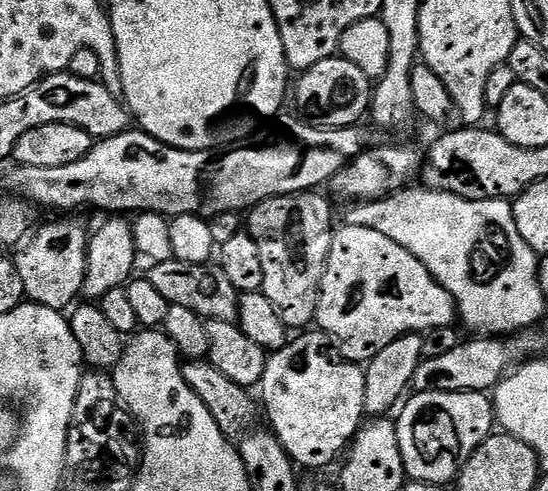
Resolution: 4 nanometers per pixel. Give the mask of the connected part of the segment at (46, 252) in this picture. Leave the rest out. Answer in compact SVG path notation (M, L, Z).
M58 218L55 224L44 225L38 233L35 231L29 237L30 245L16 256L20 278L24 281L24 290L33 303L66 310L82 296L86 277L88 231L86 232L80 221L74 219L78 218Z

